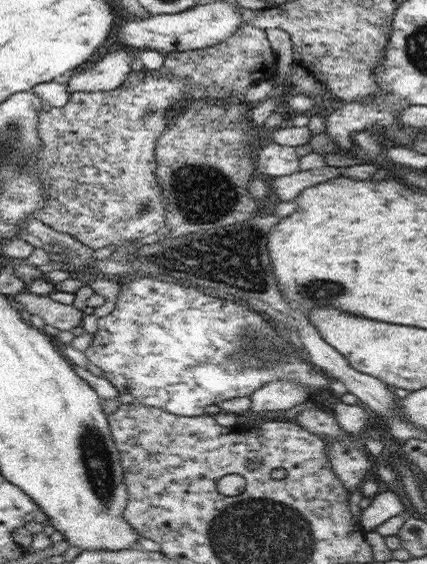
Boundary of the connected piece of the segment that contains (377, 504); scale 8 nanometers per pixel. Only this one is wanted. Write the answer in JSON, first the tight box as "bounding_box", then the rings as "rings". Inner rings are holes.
{"bounding_box":[360,489,406,532],"rings":[[[388,489],[371,498],[369,506],[362,510],[360,523],[365,532],[374,531],[387,519],[403,514],[405,509],[406,507],[399,496],[393,492],[393,489]]]}

